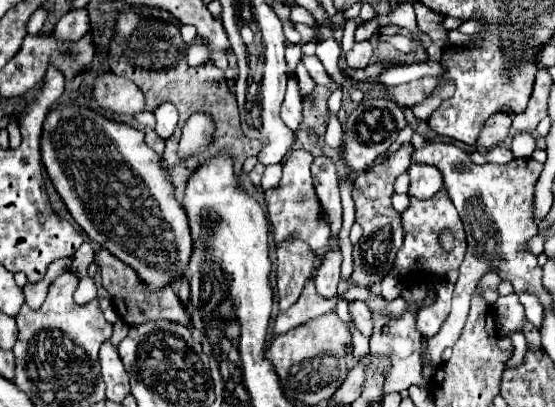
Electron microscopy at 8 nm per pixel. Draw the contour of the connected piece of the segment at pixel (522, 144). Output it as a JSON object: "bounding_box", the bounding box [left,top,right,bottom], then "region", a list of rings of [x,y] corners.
{"bounding_box":[512,132,536,158],"region":[[[528,132],[516,134],[514,140],[512,140],[512,154],[514,154],[514,158],[530,158],[534,148],[536,148],[536,140]]]}

